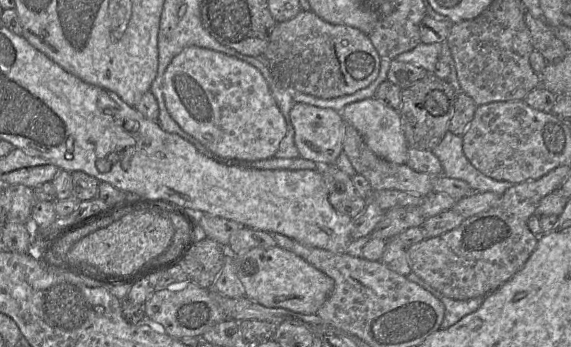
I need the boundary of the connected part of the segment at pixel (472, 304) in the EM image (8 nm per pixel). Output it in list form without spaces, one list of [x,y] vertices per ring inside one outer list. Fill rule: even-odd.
[[[410,272],[407,278],[429,291],[444,305],[444,318],[440,326],[441,329],[449,328],[464,316],[476,311],[484,300],[484,297],[476,297],[467,300],[452,299],[434,289],[413,272]]]

